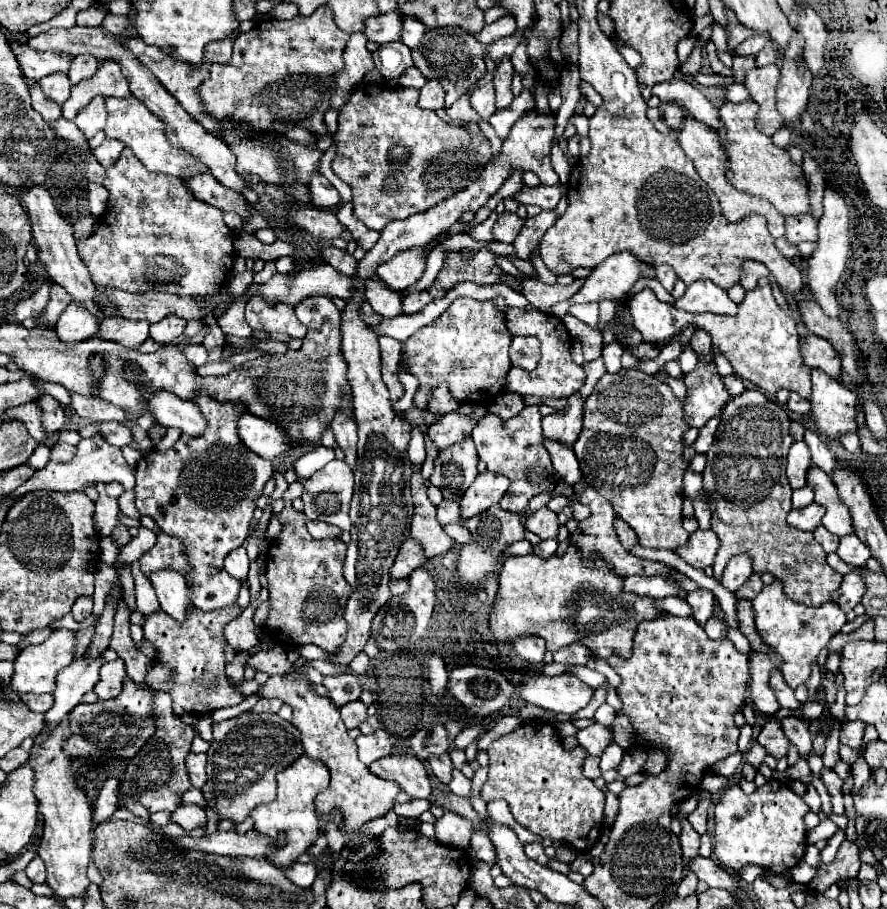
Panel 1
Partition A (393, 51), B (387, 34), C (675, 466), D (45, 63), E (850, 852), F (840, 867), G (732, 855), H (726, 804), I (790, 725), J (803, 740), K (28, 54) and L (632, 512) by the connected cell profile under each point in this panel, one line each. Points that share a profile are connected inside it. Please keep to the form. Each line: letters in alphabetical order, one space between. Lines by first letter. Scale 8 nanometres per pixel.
A
B
C L
D K
E F
G H
I J

